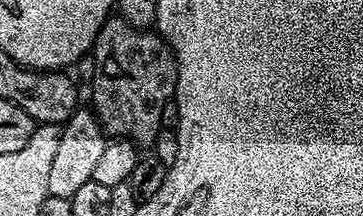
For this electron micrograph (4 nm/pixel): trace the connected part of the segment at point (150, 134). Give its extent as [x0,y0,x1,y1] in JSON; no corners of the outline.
[91,16,175,144]

